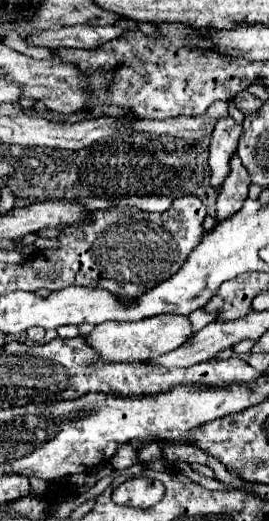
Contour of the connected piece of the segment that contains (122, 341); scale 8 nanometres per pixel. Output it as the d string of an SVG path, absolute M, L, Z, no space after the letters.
M155 315L133 323L119 323L119 321L99 323L89 335L85 335L85 343L97 353L97 357L103 363L131 363L131 361L149 361L167 351L173 351L175 347L183 345L189 339L189 335L191 325L187 317Z

